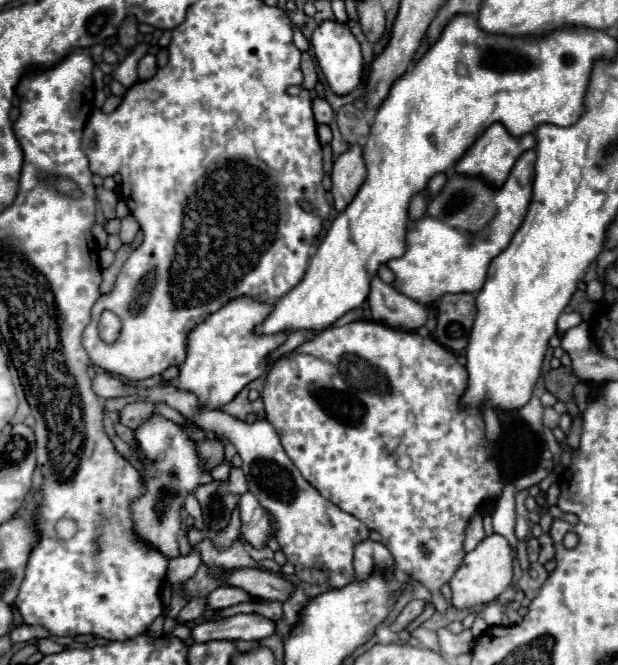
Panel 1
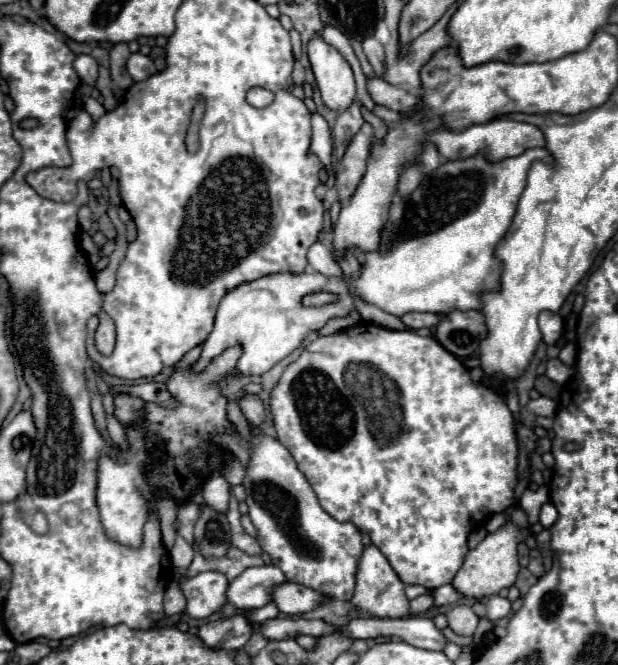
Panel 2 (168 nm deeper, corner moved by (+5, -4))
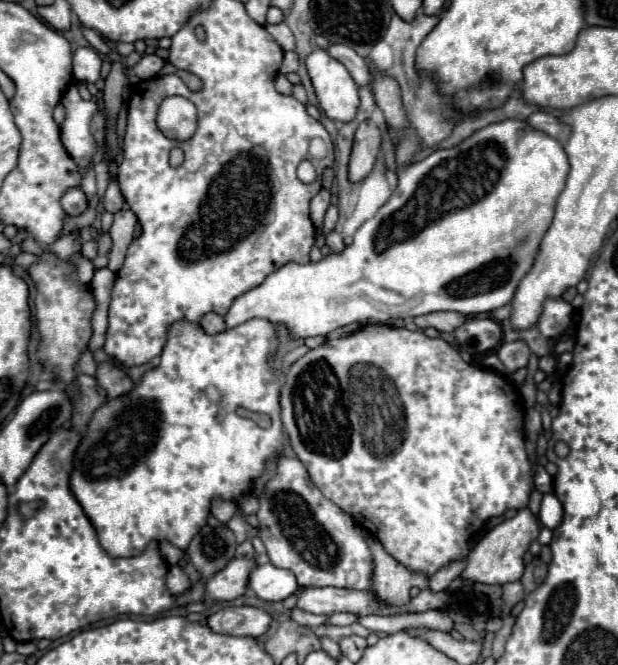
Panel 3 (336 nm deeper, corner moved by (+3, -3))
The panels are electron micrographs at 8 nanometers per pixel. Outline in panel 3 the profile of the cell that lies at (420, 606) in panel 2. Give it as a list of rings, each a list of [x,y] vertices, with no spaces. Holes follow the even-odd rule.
[[[467,557],[457,559],[457,561],[453,561],[453,563],[441,567],[441,569],[429,579],[429,589],[431,589],[431,591],[445,591],[445,589],[451,585],[451,581],[457,579],[457,577],[461,575],[461,571],[465,569],[465,559],[467,559]]]

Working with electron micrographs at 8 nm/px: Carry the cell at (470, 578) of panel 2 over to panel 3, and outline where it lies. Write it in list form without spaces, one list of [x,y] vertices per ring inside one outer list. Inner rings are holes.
[[[525,507],[515,517],[499,523],[495,529],[491,529],[469,553],[467,567],[463,571],[463,579],[471,579],[477,583],[489,583],[489,585],[505,585],[511,581],[519,581],[523,575],[523,555],[529,549],[531,541],[539,537],[539,521],[537,517]]]

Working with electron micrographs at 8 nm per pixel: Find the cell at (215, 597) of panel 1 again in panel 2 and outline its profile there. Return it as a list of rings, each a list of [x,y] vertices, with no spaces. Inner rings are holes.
[[[277,566],[247,568],[227,588],[227,602],[239,610],[263,608],[271,602],[271,588],[285,582],[285,574]]]

